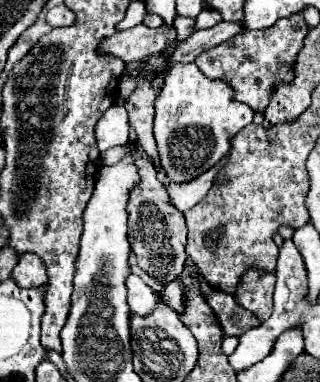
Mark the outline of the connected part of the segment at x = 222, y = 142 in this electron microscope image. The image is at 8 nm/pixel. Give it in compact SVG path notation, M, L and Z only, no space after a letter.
M196 63L172 65L164 87L156 99L154 137L160 151L160 163L172 181L190 181L214 167L230 151L232 137L252 123L254 111L232 99L232 89L224 81L210 81Z

